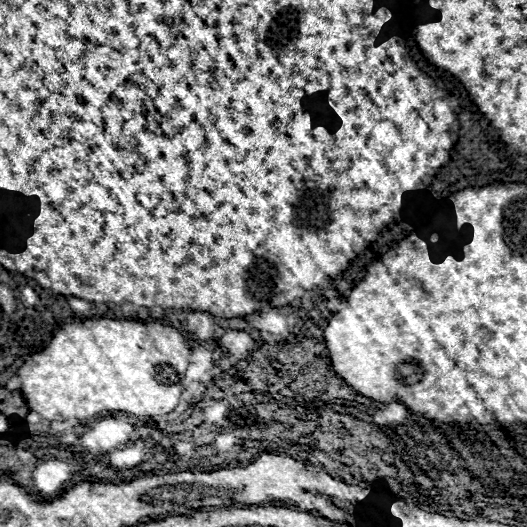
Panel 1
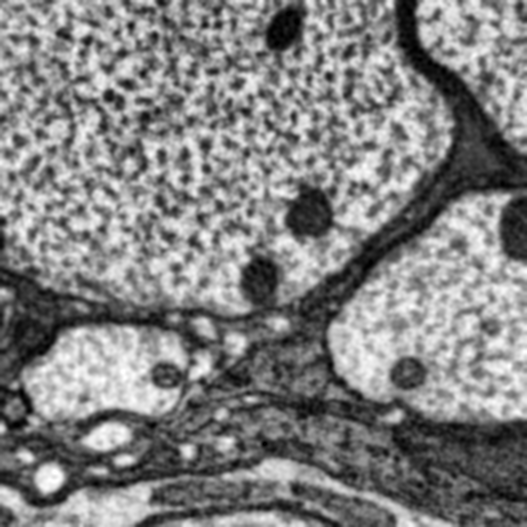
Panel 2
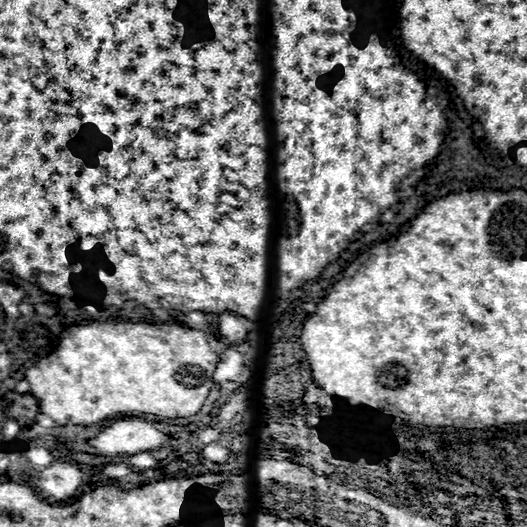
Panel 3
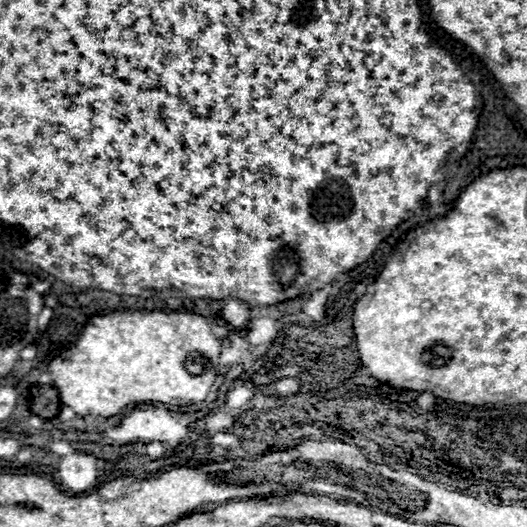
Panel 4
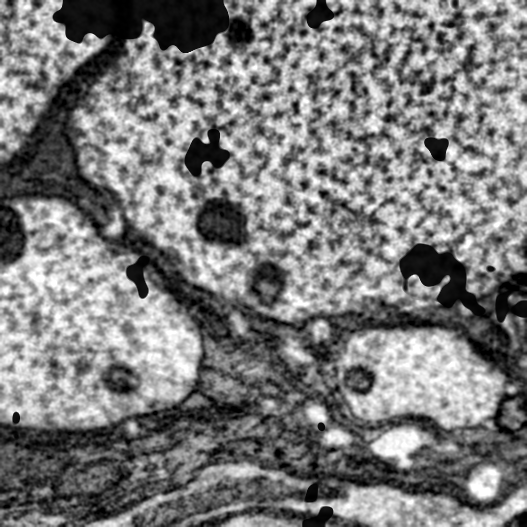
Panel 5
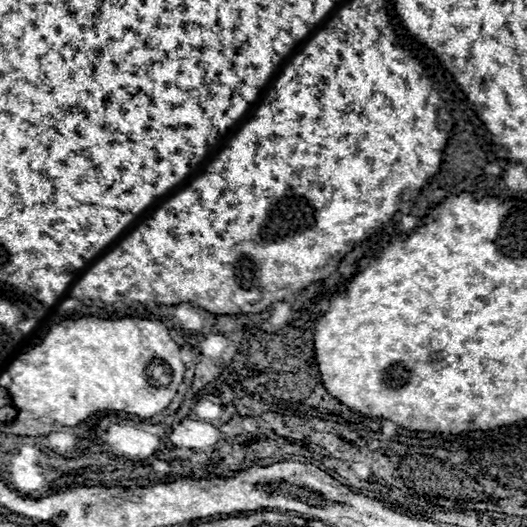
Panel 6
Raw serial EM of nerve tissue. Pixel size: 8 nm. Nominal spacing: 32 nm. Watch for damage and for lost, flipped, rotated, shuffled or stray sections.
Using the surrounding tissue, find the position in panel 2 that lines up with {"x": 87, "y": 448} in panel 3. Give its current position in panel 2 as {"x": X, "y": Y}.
{"x": 72, "y": 448}

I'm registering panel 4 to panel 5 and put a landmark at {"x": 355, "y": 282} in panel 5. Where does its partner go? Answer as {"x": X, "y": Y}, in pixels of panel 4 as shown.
{"x": 198, "y": 268}

